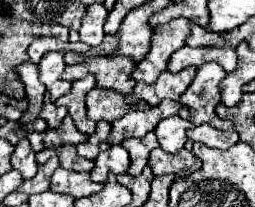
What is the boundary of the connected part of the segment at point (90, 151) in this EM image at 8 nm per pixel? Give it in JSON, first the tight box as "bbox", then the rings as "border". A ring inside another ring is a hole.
{"bbox":[77,134,109,160],"border":[[[93,134],[93,136],[89,136],[85,142],[81,142],[81,144],[77,146],[77,154],[83,156],[83,158],[87,158],[87,160],[95,160],[95,156],[97,156],[101,150],[107,150],[107,148],[109,148],[109,144],[99,142],[97,134]]]}

